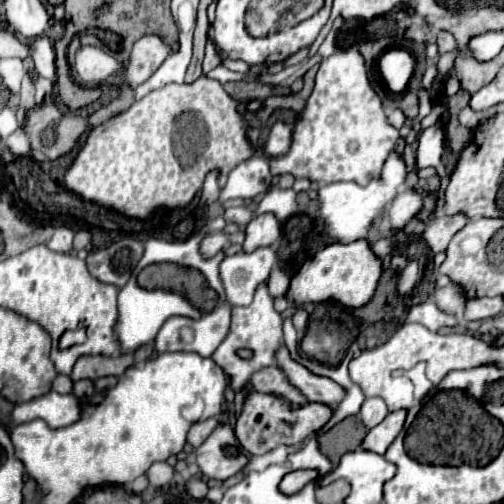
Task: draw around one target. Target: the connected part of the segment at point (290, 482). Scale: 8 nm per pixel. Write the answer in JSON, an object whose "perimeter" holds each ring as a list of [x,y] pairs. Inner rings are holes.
{"perimeter":[[[298,469],[298,471],[290,471],[282,477],[278,489],[284,495],[294,495],[298,491],[302,491],[302,487],[310,481],[318,479],[318,471],[316,469]]]}

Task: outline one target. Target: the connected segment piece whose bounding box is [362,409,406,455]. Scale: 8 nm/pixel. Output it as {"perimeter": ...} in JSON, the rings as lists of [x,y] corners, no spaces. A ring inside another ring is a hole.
{"perimeter":[[[404,409],[394,411],[394,413],[388,413],[386,419],[384,419],[380,425],[376,425],[376,427],[372,427],[372,429],[368,431],[362,447],[368,449],[368,451],[374,451],[374,453],[384,455],[386,449],[390,447],[390,443],[392,443],[392,441],[398,437],[398,433],[402,431],[404,421],[406,421],[406,411],[404,411]]]}

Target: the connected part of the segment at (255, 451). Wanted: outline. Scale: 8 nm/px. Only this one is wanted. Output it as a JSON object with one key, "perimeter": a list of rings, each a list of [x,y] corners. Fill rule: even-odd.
{"perimeter":[[[252,393],[248,395],[248,401],[244,403],[244,409],[236,421],[234,433],[240,441],[240,445],[252,453],[252,455],[264,455],[280,445],[298,445],[306,441],[312,433],[318,433],[334,415],[334,409],[320,403],[308,403],[304,407],[292,407],[288,401],[266,395],[266,393]]]}

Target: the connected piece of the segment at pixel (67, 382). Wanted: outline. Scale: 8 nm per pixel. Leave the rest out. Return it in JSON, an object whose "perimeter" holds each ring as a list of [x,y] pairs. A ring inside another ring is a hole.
{"perimeter":[[[58,375],[56,379],[54,379],[54,383],[52,383],[52,389],[56,391],[56,393],[70,393],[72,391],[72,379],[70,377],[66,377],[66,375]]]}

